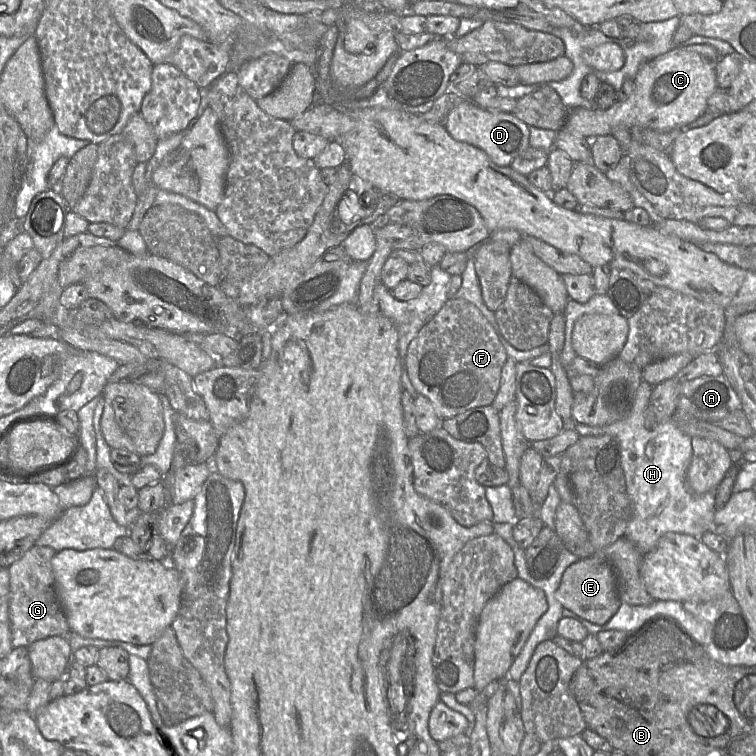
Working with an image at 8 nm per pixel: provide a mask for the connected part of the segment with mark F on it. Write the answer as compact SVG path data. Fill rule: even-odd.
M450 297L409 343L405 368L417 394L428 398L436 415L444 420L472 408L491 405L499 390L501 371L507 359L494 328L480 310L465 299Z

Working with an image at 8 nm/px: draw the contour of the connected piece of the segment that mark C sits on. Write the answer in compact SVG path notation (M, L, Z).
M708 44L676 46L639 69L634 91L627 99L615 101L605 110L570 109L564 127L589 142L596 136L612 134L617 128L641 126L666 131L688 125L708 110L708 99L718 88L716 67L721 57Z

